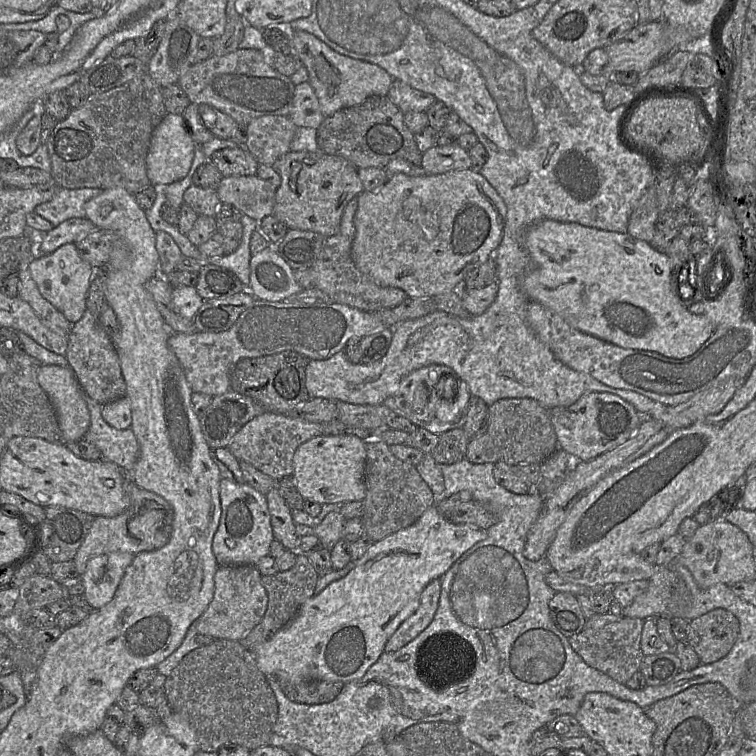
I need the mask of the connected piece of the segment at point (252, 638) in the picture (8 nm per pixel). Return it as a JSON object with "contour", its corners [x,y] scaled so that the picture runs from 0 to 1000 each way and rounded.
{"contour":[[[417,706],[399,710],[394,728],[390,729],[393,731],[392,745],[385,753],[345,763],[354,788],[353,806],[345,823],[324,844],[316,848],[323,857],[335,860],[339,854],[353,848],[365,836],[381,827],[393,813],[402,796],[417,787],[415,780],[422,761],[406,738],[405,731],[421,722],[423,722],[423,717]]]}

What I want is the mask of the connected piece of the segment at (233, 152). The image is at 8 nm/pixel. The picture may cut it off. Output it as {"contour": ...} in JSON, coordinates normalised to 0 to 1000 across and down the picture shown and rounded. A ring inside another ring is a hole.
{"contour":[[[324,194],[287,198],[275,212],[284,217],[295,234],[337,231],[344,220]]]}

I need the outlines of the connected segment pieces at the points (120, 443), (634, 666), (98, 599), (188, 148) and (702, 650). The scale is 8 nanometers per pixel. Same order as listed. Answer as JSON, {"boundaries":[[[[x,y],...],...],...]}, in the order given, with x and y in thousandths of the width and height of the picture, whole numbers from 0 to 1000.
{"boundaries":[[[[112,521],[112,529],[119,545],[119,563],[111,575],[114,583],[124,587],[135,599],[136,607],[156,615],[164,624],[173,623],[184,604],[184,587],[176,569],[156,569],[138,557],[134,549],[135,536]]],[[[823,815],[817,821],[794,831],[771,832],[766,839],[753,844],[754,853],[775,878],[828,906],[837,892],[847,886],[852,870],[848,860],[852,820]]],[[[149,730],[118,741],[107,770],[114,794],[123,806],[131,807],[148,795],[177,737],[172,731]]],[[[221,149],[201,176],[193,209],[200,243],[226,243],[246,234],[258,192],[245,169],[242,152]]],[[[947,804],[911,821],[909,848],[929,878],[940,878],[966,862],[978,833],[978,821],[968,810]]]]}

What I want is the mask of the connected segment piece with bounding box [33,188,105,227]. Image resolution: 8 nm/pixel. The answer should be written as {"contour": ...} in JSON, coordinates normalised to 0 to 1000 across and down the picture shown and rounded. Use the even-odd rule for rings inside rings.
{"contour":[[[77,249],[66,266],[48,272],[44,280],[65,292],[71,300],[94,288],[114,288],[112,269],[132,258],[136,251],[139,250]]]}

